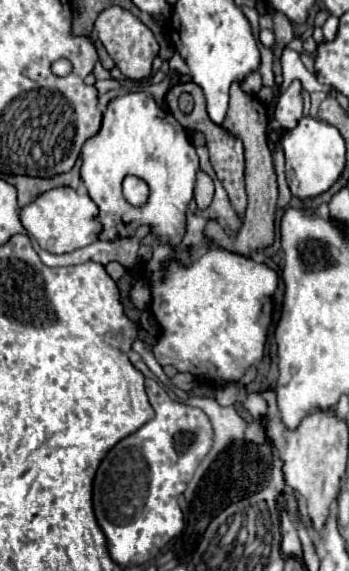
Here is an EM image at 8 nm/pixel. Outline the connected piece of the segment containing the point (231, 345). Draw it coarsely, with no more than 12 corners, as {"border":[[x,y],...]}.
{"border":[[221,247],[149,271],[153,355],[223,385],[261,361],[279,275]]}

